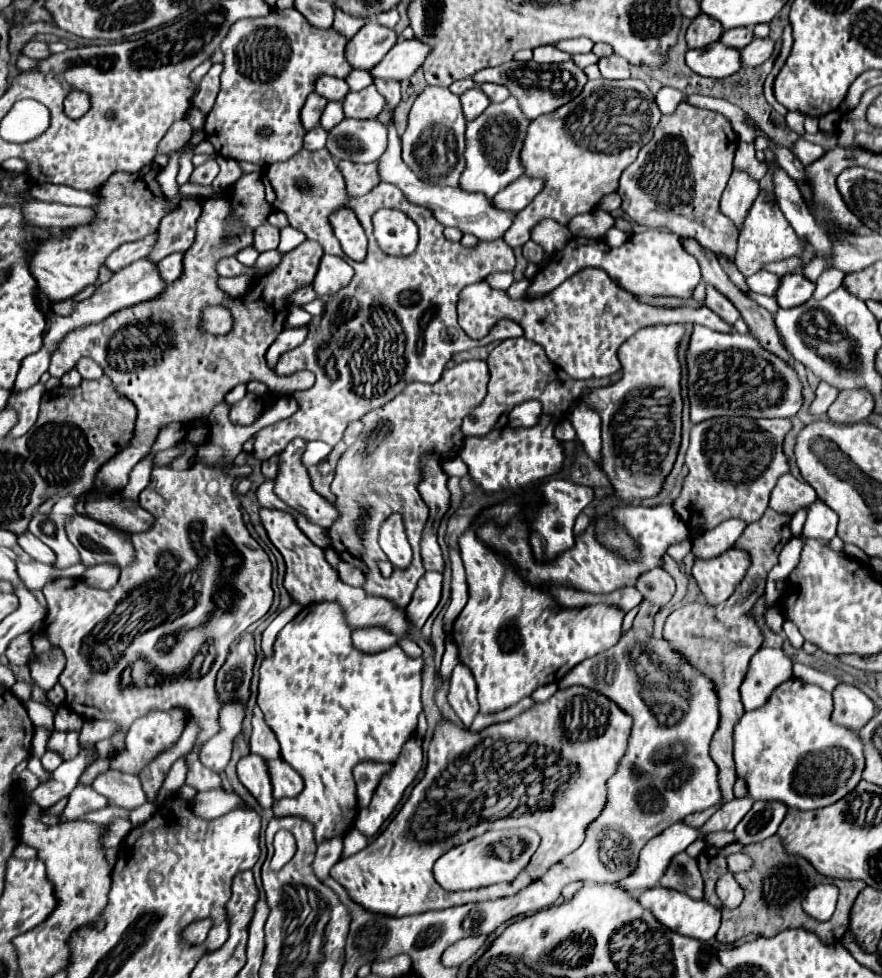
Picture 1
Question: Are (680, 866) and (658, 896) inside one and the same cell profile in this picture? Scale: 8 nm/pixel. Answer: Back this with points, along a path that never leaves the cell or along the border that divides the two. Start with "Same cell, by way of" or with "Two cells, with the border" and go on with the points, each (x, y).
Two cells, with the border (660, 886), (680, 891), (696, 900), (702, 900)

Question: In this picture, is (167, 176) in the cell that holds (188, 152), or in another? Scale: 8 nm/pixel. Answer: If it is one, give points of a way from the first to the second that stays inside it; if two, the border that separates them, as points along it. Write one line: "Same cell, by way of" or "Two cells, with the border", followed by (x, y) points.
Two cells, with the border (180, 186), (179, 183), (177, 183), (177, 175), (179, 172), (178, 160), (179, 155), (181, 155), (181, 151), (183, 151), (183, 149)

